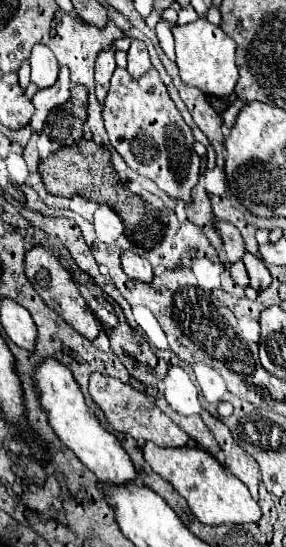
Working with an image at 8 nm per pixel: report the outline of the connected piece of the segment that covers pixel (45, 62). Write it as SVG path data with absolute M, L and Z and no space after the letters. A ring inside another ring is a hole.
M34 45L28 63L30 63L32 83L36 83L40 89L56 83L60 65L58 65L54 53L46 45Z

